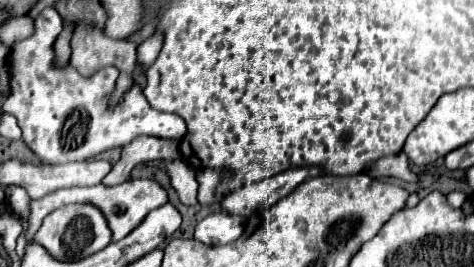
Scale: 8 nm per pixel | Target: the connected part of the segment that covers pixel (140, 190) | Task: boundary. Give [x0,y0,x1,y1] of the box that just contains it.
[29,179,167,241]

